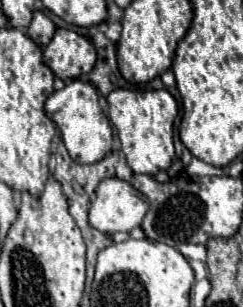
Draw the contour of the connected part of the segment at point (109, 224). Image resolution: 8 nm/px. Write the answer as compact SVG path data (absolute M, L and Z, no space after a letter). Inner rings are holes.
M105 178L95 194L89 222L105 234L131 232L135 226L141 226L149 210L149 202L121 178Z

